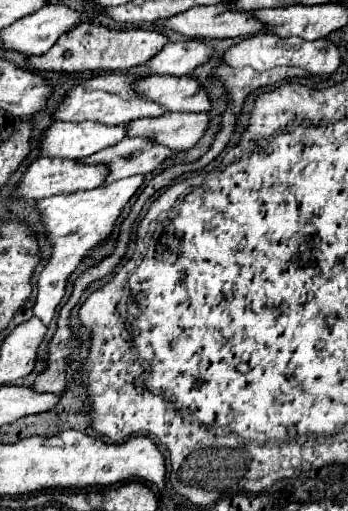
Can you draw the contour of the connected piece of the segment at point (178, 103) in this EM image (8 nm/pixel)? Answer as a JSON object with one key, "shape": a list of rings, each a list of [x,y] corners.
{"shape":[[[149,75],[137,81],[137,91],[171,111],[211,111],[207,89],[189,75]]]}

